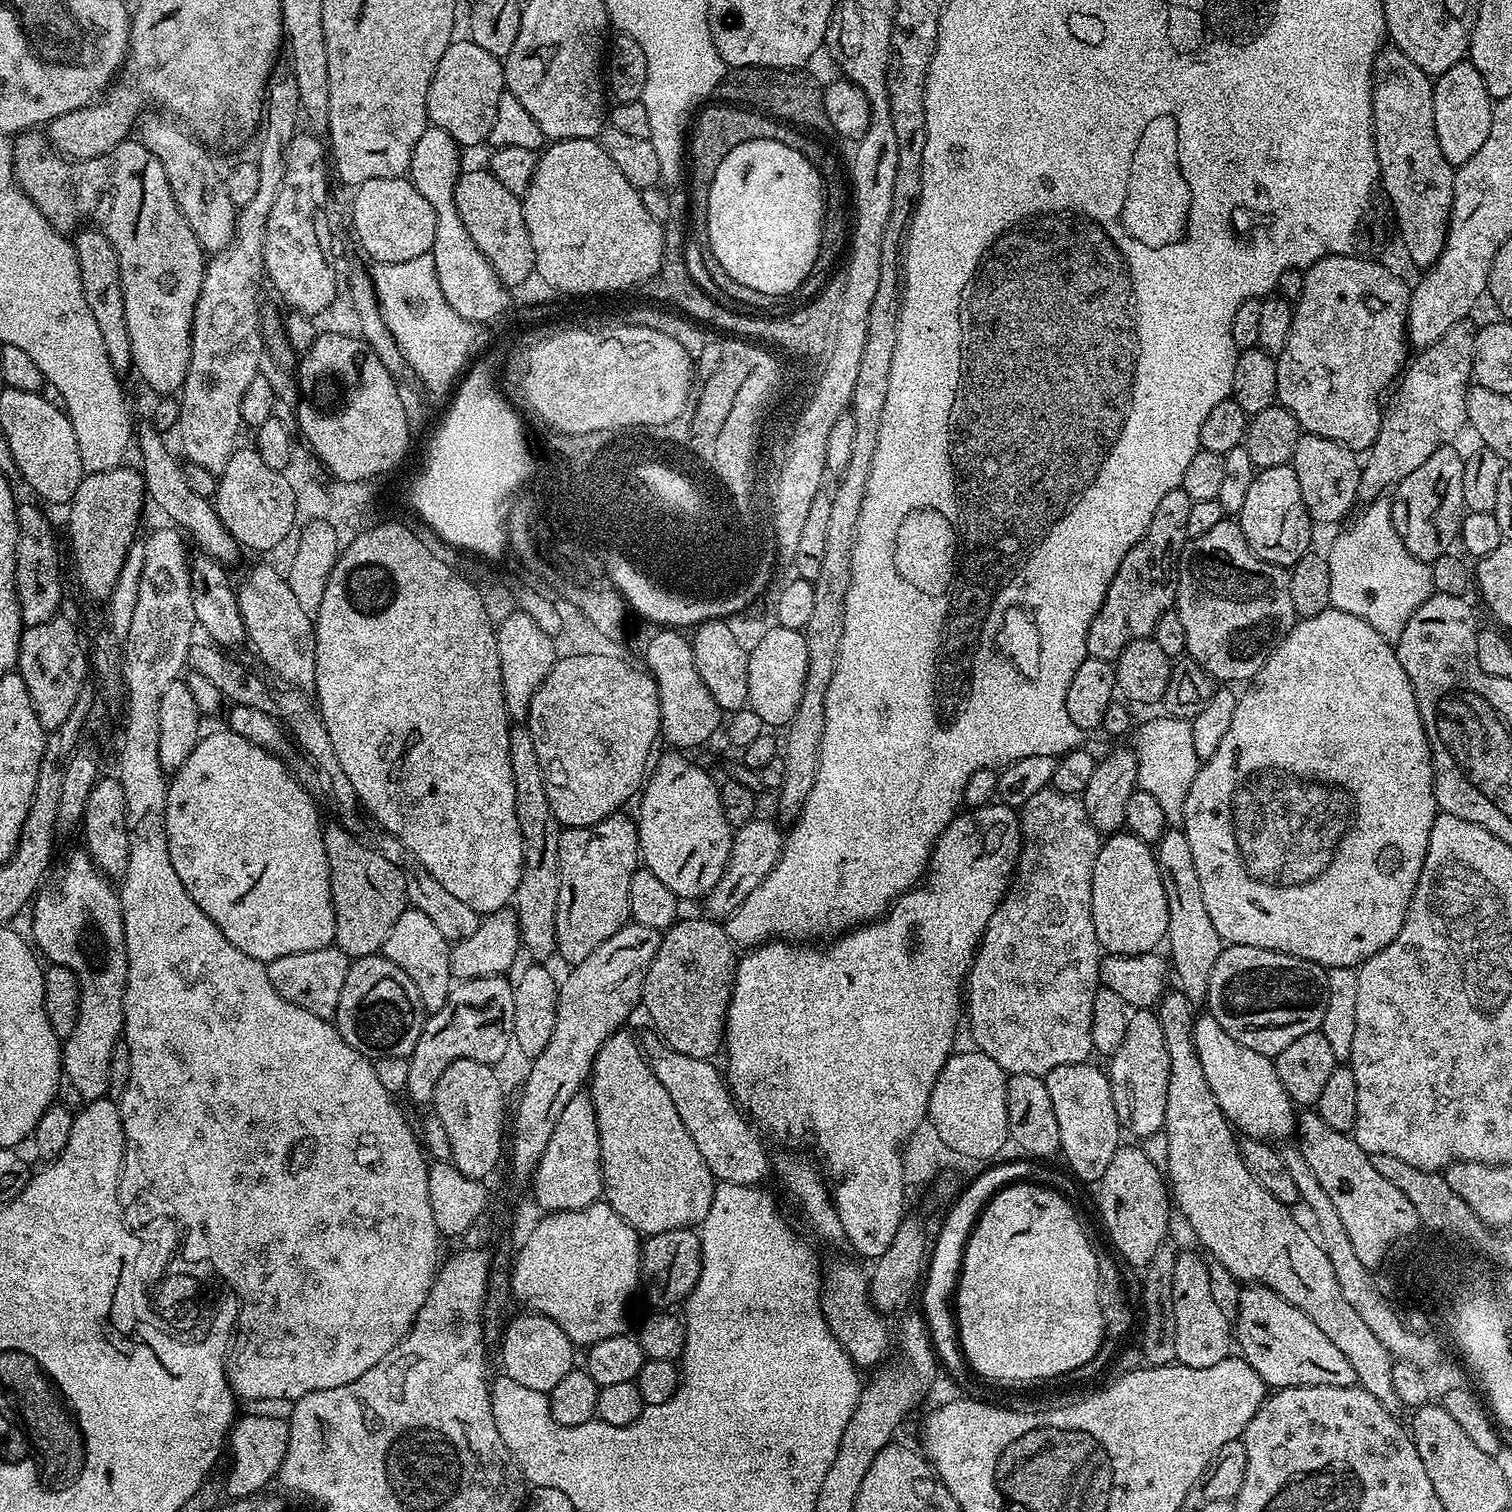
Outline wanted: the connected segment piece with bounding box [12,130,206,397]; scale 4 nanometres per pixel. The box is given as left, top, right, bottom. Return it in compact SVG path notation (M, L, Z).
M29 130L19 133L12 140L12 173L16 175L16 185L32 199L34 206L38 206L38 210L42 210L42 214L58 231L72 234L85 222L91 222L99 227L104 237L114 246L114 250L118 250L120 277L122 278L122 302L126 310L126 330L130 334L130 350L132 351L132 363L135 371L140 371L141 378L161 397L171 397L173 394L179 393L186 382L186 370L190 366L190 358L192 357L192 320L198 302L198 294L202 290L202 282L204 281L206 253L201 248L198 238L194 238L194 230L190 230L182 210L178 210L178 206L174 202L174 194L170 194L170 182L166 182L166 170L162 170L162 162L158 162L158 158L154 158L154 154L150 154L150 150L146 150L146 146L136 138L123 140L114 150L110 150L98 158L69 160L53 151L47 135L36 130Z

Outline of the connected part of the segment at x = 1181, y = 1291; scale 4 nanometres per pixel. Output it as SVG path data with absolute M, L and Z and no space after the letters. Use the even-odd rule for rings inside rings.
M1180 1254L1176 1257L1173 1278L1175 1313L1175 1349L1179 1363L1191 1368L1214 1366L1234 1352L1234 1328L1230 1317L1222 1314L1218 1302L1214 1302L1214 1293L1210 1290L1210 1274L1207 1267L1199 1264L1192 1254Z

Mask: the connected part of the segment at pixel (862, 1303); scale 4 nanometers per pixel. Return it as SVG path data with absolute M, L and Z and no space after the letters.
M844 1260L832 1269L825 1271L822 1276L822 1295L820 1309L824 1321L834 1334L837 1342L844 1347L846 1354L851 1358L857 1369L875 1369L885 1363L884 1355L888 1352L888 1324L885 1313L880 1312L872 1305L868 1293L869 1273L864 1272L856 1264Z

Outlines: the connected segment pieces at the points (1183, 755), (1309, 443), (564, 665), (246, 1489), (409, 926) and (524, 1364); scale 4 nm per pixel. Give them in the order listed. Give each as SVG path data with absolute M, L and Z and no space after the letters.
M1167 714L1159 715L1146 721L1141 728L1139 725L1134 732L1134 751L1138 762L1136 788L1151 794L1160 803L1169 825L1180 826L1184 822L1186 794L1190 794L1190 786L1202 762L1198 754L1194 754L1194 730L1191 720L1174 718Z
M1302 434L1298 438L1298 446L1294 446L1290 463L1294 474L1298 474L1298 490L1302 490L1302 502L1313 525L1336 524L1357 504L1362 464L1351 448L1330 438Z
M583 655L581 657L562 657L557 659L556 663L553 665L552 669L548 674L546 674L546 678L541 682L540 685L536 688L535 694L533 694L532 701L529 704L528 717L526 719L526 726L530 730L530 734L534 738L534 750L538 753L538 766L542 770L542 782L546 786L546 798L550 802L550 810L554 810L554 818L558 823L560 823L564 828L589 828L592 824L597 824L598 822L602 822L608 816L612 815L614 812L619 812L625 806L624 803L627 802L628 799L635 797L637 793L641 791L642 785L646 780L646 773L650 768L650 760L648 764L648 755L652 752L652 747L655 746L656 740L658 744L658 737L660 736L660 699L658 698L658 690L656 689L656 683L652 681L652 677L648 675L647 671L635 668L632 664L627 664L627 659L618 659L618 658L610 658L603 657L601 655Z
M241 1415L232 1426L232 1431L226 1441L227 1447L232 1448L232 1469L226 1473L226 1492L232 1498L252 1498L260 1492L268 1483L275 1481L280 1475L280 1467L286 1458L286 1450L290 1442L290 1430L288 1421L280 1416L244 1416Z
M411 906L405 907L398 922L394 922L394 930L390 930L390 938L386 938L382 949L383 956L390 962L394 962L398 970L406 970L410 982L418 986L418 994L424 1003L424 1011L428 1014L442 1010L442 1006L446 1006L446 998L452 993L454 977L450 970L451 953L450 941L442 938L434 922L430 922L426 914L422 914Z
M528 1312L524 1316L513 1315L507 1322L504 1337L498 1351L503 1375L508 1376L518 1386L526 1386L530 1390L538 1390L545 1394L552 1392L558 1386L561 1378L566 1378L574 1367L572 1339L550 1318L538 1312Z

